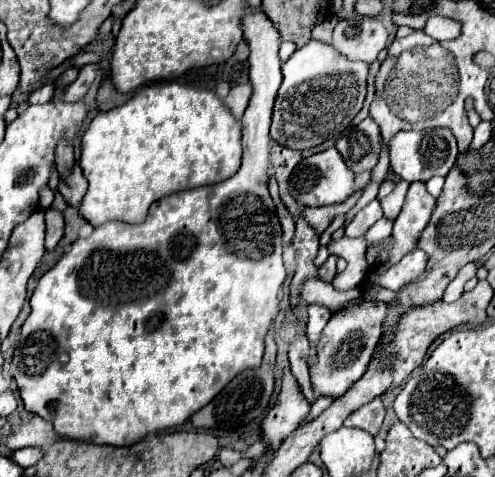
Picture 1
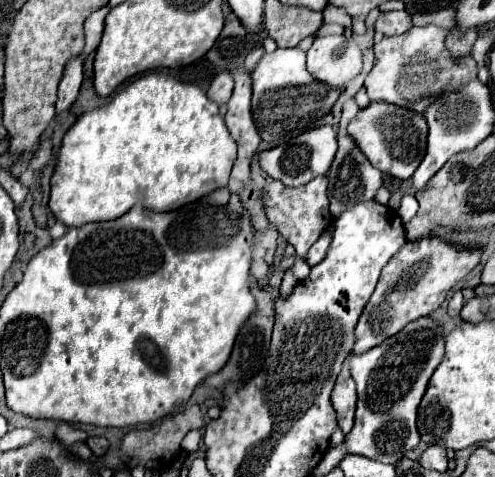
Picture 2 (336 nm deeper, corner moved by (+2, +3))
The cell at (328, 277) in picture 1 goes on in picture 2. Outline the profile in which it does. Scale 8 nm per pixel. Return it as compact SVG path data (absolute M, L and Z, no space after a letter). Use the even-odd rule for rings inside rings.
M296 256L296 260L290 269L299 281L305 280L310 273L310 266L299 256Z

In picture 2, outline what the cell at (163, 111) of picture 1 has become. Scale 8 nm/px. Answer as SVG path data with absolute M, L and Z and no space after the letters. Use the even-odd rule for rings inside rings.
M163 72L145 73L121 88L109 104L85 112L69 128L51 178L49 208L55 218L69 228L115 220L127 214L141 196L149 210L177 210L217 188L227 186L235 156L237 146L219 114L219 106L207 98L203 88Z

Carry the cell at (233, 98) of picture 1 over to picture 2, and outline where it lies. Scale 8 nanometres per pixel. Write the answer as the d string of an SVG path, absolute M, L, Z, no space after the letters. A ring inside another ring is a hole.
M219 72L213 78L213 82L211 82L209 90L207 90L207 96L217 104L227 104L231 94L233 94L233 84L235 82L233 82L233 76L229 72Z

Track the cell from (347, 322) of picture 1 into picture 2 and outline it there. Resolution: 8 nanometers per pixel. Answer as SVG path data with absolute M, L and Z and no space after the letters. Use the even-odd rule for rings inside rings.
M421 238L419 242L407 242L403 250L383 268L379 284L363 308L363 314L355 326L353 354L365 354L373 346L379 346L387 338L395 336L405 324L437 310L443 304L447 292L477 266L479 256L479 250L457 250L445 244L441 238Z

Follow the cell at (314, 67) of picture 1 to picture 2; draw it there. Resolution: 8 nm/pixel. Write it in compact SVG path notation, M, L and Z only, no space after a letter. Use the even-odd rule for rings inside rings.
M277 48L265 54L251 74L253 78L253 98L251 110L259 136L265 142L283 142L295 138L307 130L313 130L317 120L331 112L341 90L329 88L327 84L315 80L305 68L305 52L301 48Z

